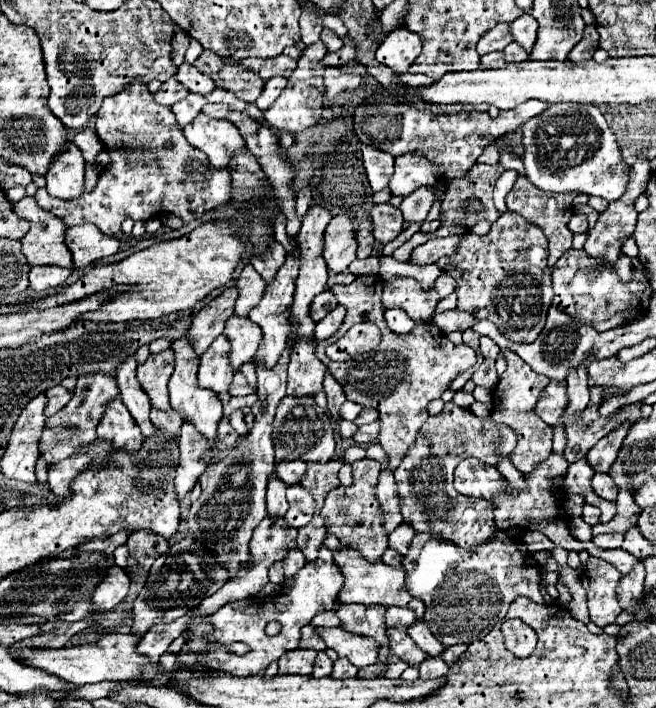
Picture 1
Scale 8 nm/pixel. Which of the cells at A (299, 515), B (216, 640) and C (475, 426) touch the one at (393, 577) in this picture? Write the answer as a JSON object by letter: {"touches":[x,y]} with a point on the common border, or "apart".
{"A":"apart","B":{"touches":[338,568]},"C":"apart"}

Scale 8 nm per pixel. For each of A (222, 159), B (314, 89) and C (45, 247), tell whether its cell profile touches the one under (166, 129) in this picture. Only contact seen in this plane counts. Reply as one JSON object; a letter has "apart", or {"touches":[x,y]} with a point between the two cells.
{"A":{"touches":[201,151]},"B":"apart","C":{"touches":[49,212]}}

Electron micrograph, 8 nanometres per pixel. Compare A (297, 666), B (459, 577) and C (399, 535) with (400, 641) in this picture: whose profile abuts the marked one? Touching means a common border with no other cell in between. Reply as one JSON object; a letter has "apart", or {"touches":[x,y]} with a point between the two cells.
{"A":"apart","B":"apart","C":"apart"}

